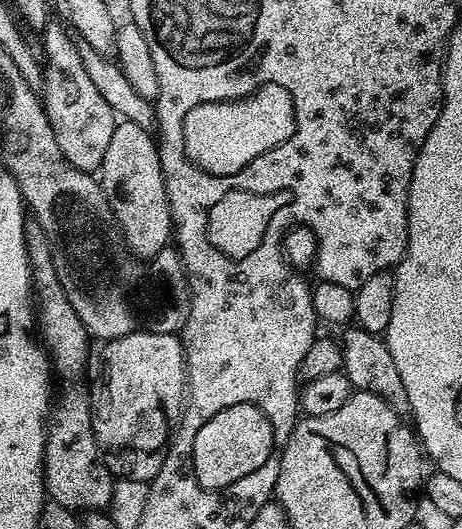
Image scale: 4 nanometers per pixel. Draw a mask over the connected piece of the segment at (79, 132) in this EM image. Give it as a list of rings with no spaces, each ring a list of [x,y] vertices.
[[[51,22],[41,32],[43,44],[47,47],[47,64],[45,60],[42,69],[41,99],[53,126],[57,146],[61,146],[61,154],[65,154],[67,161],[77,166],[77,170],[95,174],[100,171],[105,150],[112,140],[117,115],[93,86],[92,79],[82,66],[76,37],[64,28]]]

